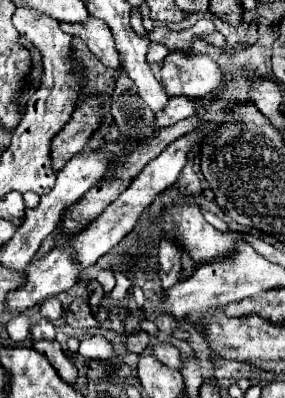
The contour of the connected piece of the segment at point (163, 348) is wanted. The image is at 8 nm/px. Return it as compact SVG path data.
M156 342L156 344L152 346L152 350L154 350L154 356L156 356L160 362L164 362L166 366L170 366L170 368L180 368L182 358L180 358L180 352L178 352L176 346L172 346L172 344L168 344L168 342Z

